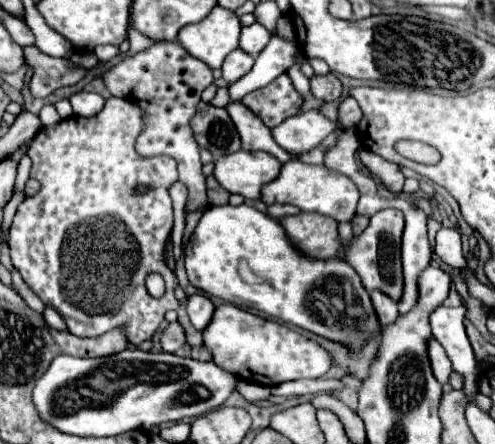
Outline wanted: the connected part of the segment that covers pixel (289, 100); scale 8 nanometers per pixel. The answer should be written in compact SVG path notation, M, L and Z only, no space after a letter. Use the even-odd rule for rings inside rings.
M283 74L281 78L273 80L273 84L259 88L257 92L249 92L243 104L261 116L265 126L275 128L285 118L297 114L303 101L304 98L294 89L291 78Z

